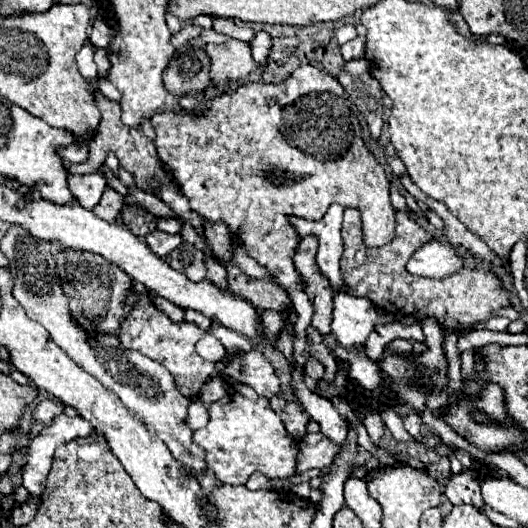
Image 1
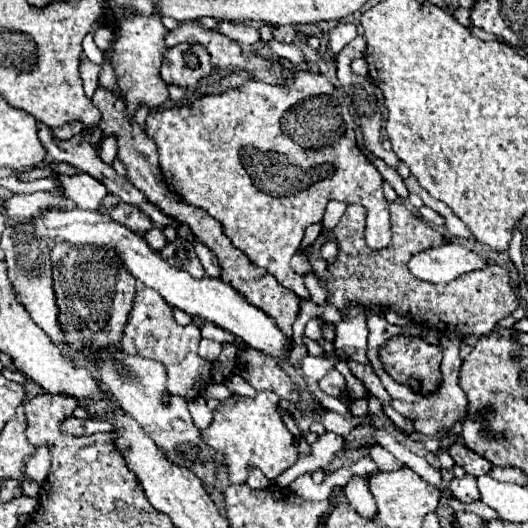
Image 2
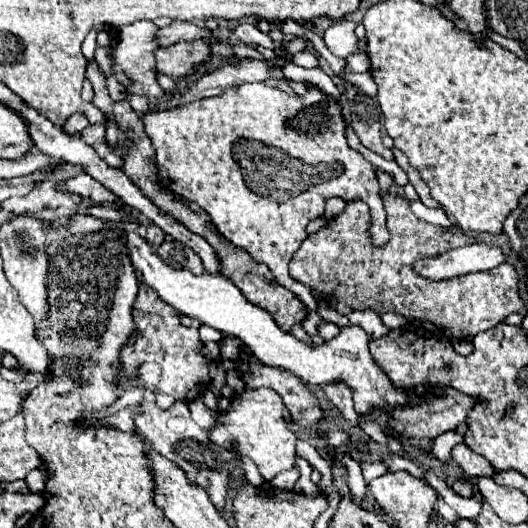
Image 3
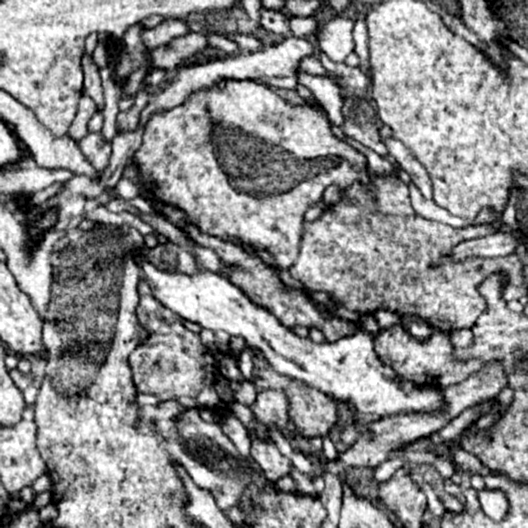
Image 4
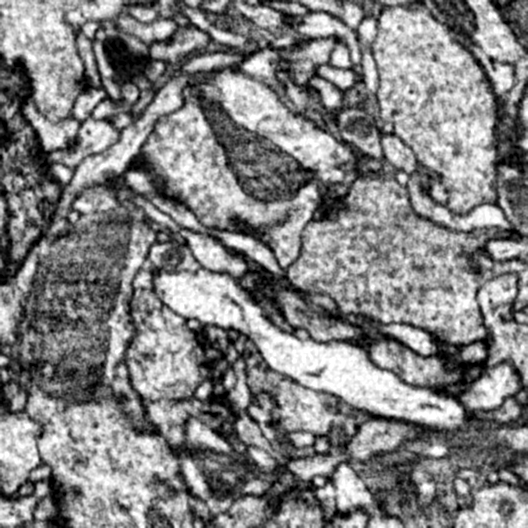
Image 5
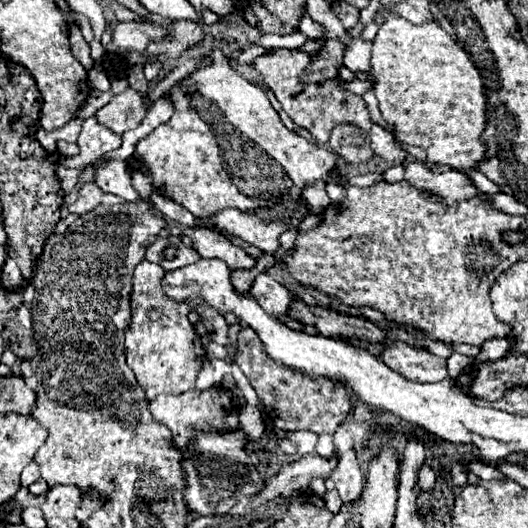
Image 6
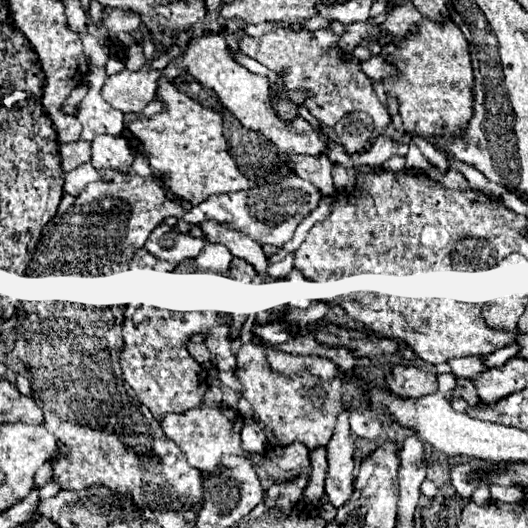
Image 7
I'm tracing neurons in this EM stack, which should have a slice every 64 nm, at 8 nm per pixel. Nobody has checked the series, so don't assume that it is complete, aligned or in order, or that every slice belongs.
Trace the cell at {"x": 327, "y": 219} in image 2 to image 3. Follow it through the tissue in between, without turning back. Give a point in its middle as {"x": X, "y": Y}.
{"x": 334, "y": 206}

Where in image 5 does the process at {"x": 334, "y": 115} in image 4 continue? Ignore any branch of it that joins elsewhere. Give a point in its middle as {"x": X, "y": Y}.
{"x": 331, "y": 96}

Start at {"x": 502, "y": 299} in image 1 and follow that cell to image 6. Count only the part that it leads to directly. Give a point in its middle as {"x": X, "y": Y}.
{"x": 385, "y": 248}

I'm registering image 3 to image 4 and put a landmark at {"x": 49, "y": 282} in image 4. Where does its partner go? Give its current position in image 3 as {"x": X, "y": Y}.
{"x": 40, "y": 274}

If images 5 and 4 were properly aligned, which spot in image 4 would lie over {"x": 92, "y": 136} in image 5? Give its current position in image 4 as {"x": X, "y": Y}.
{"x": 90, "y": 147}

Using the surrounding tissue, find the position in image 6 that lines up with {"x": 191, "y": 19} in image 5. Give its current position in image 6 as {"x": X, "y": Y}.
{"x": 190, "y": 23}

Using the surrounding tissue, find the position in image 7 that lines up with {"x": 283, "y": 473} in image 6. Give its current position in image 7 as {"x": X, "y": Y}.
{"x": 280, "y": 485}

